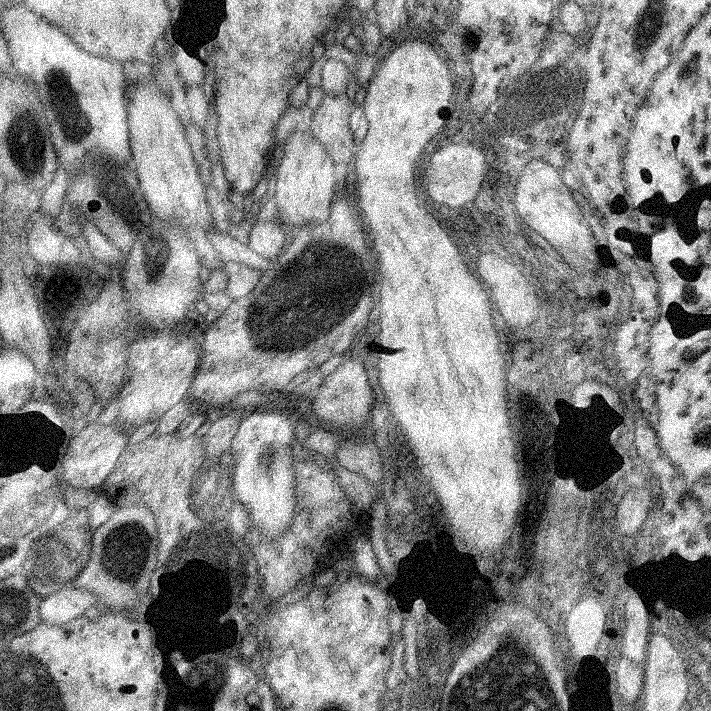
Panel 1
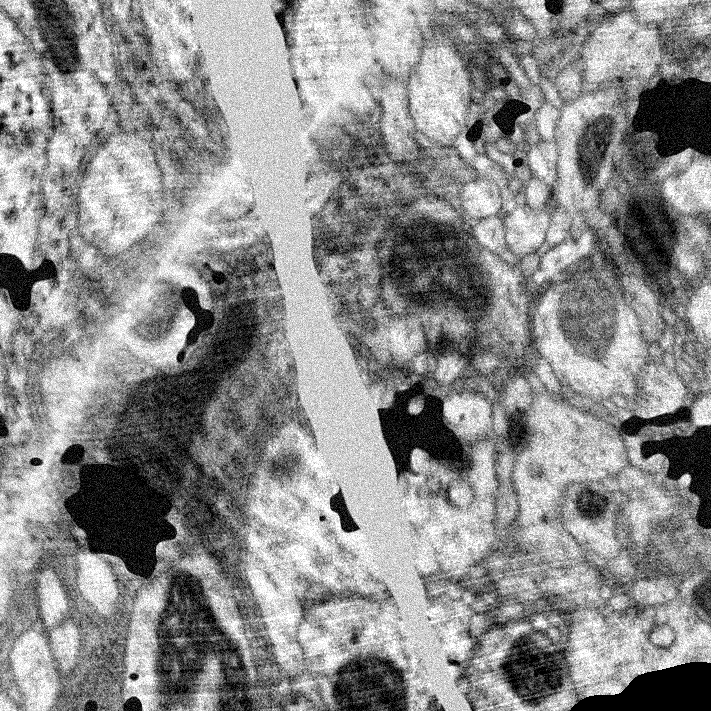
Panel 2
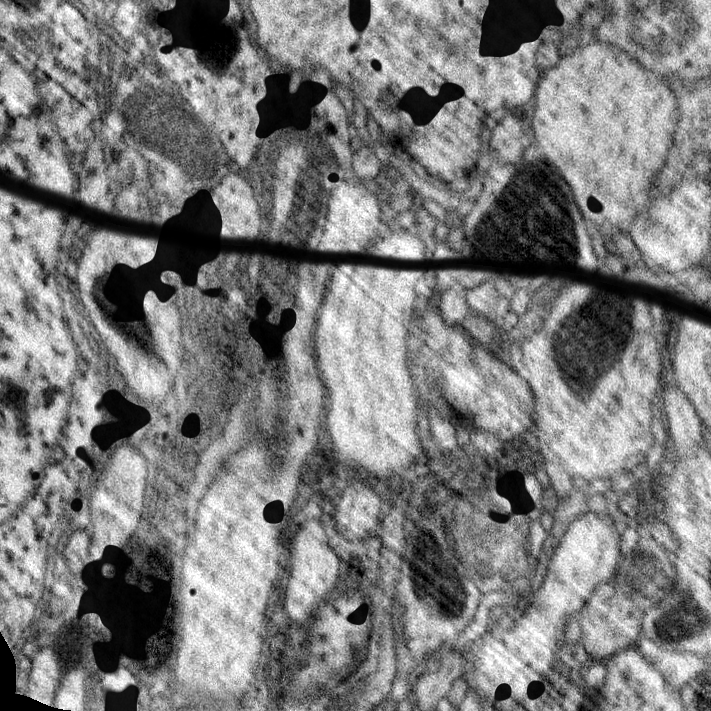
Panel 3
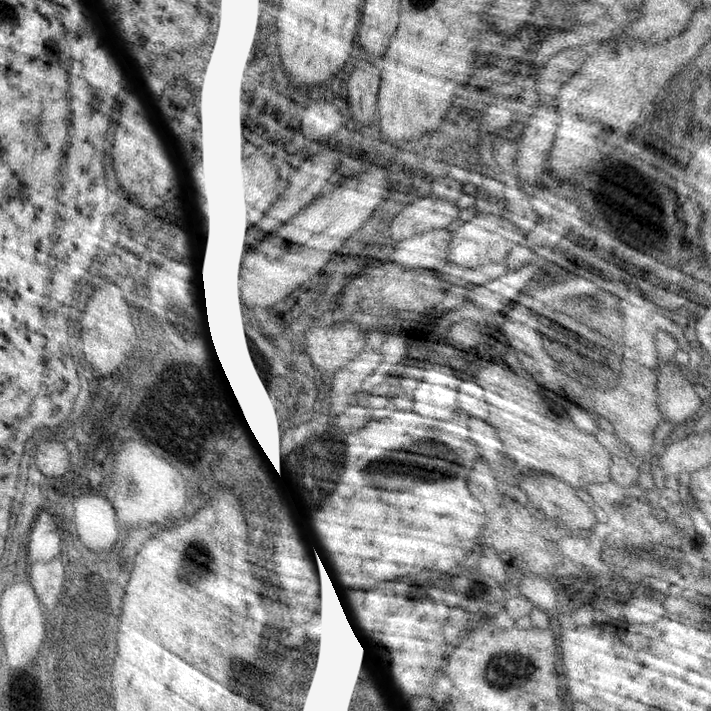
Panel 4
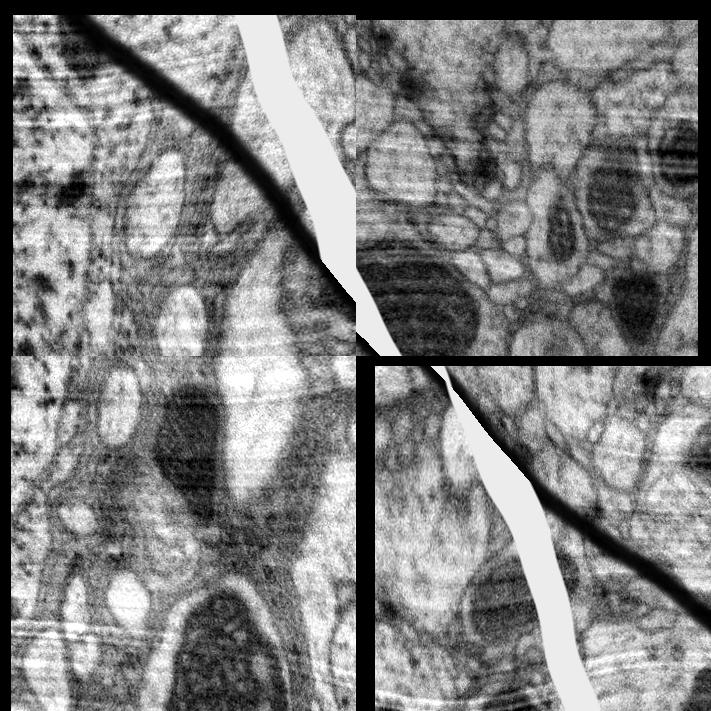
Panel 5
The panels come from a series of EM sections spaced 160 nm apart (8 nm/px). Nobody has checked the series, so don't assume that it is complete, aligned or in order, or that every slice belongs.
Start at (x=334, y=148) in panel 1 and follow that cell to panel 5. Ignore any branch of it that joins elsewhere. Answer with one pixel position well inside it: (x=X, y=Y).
(x=365, y=108)

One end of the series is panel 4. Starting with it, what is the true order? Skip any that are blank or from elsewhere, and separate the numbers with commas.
4, 2, 5, 1, 3

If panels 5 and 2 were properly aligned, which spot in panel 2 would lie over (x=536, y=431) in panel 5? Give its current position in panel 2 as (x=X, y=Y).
(x=543, y=402)

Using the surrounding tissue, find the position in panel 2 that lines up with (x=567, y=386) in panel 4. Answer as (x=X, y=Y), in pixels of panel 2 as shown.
(x=582, y=365)

